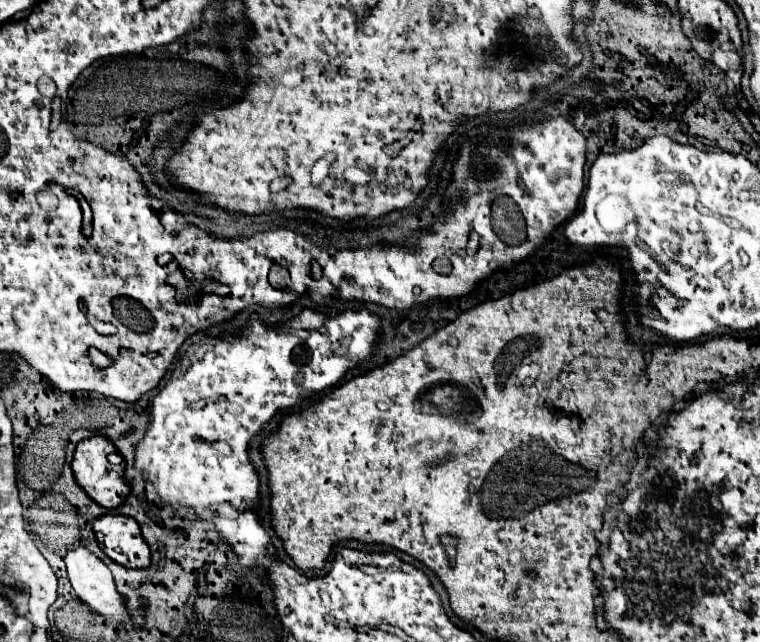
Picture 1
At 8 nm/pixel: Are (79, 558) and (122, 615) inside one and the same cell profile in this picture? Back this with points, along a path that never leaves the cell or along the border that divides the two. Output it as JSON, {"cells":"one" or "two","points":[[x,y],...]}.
{"cells":"one","points":[[103,587]]}

